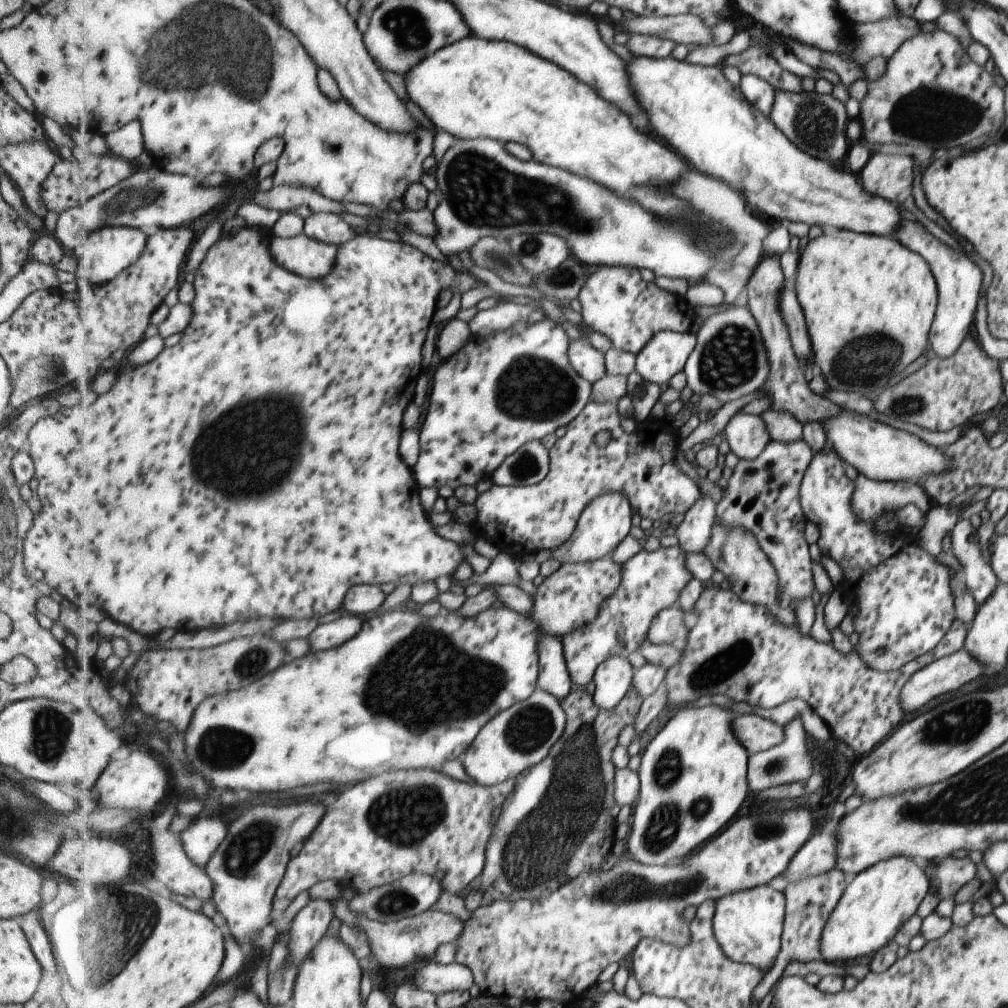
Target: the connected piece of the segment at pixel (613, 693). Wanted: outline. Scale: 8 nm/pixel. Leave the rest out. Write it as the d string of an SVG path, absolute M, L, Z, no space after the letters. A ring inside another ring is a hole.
M608 658L594 674L595 702L604 709L619 706L633 686L635 672L626 658Z

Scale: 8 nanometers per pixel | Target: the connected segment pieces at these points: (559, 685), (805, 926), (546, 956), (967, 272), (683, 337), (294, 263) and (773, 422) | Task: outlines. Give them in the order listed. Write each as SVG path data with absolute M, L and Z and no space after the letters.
M546 636L540 639L539 648L541 669L536 688L550 692L562 701L576 687L566 663L564 646Z
M833 868L818 875L787 883L782 892L784 902L779 952L775 955L772 967L765 973L767 978L763 978L763 982L759 982L759 990L755 990L755 1001L759 1003L769 992L771 986L775 984L790 960L805 963L822 957L821 934L823 934L823 928L827 925L831 912L833 912L837 902L841 900L842 894L845 892L847 880L848 877L839 868Z
M798 807L791 810L778 811L771 810L771 812L759 812L759 814L747 814L732 822L725 830L709 841L701 850L695 851L686 861L680 862L677 865L646 865L630 858L629 855L623 855L618 858L618 862L608 871L590 871L583 873L553 894L543 897L542 899L499 899L497 902L491 903L486 907L479 906L473 912L468 921L465 921L464 931L461 938L457 942L457 949L455 953L455 962L467 965L474 972L474 979L481 990L482 995L491 995L496 998L508 998L511 996L522 998L523 1000L535 1002L537 998L549 998L557 1002L561 1002L565 1007L572 1006L577 1000L584 1000L585 994L597 985L597 978L599 974L615 962L621 964L623 958L627 958L629 954L634 954L638 948L638 944L643 939L658 939L661 942L669 942L669 944L677 944L677 946L685 946L692 940L690 932L690 924L685 922L685 908L691 904L699 904L700 907L706 900L718 900L721 897L733 894L737 891L752 889L753 887L767 884L771 878L775 878L777 874L785 871L787 865L790 864L791 857L801 850L802 846L806 844L807 838L811 836L811 814L809 809Z
M903 220L893 234L889 234L897 242L917 253L927 263L938 287L938 302L934 322L930 330L931 353L940 357L949 357L955 353L963 342L963 332L969 324L971 314L975 312L975 302L979 298L981 286L981 270L969 260L965 253L941 243L917 221Z
M663 331L657 333L647 343L641 353L636 354L636 371L648 381L657 384L667 384L669 380L684 370L694 352L698 341L697 334L682 333L677 331Z
M304 232L291 238L281 238L272 234L271 240L273 240L273 244L270 246L270 251L275 260L288 271L303 278L319 279L323 278L323 276L326 277L334 269L337 262L338 246L311 238Z
M767 409L758 414L767 426L770 438L784 443L795 442L802 438L801 423L783 409Z

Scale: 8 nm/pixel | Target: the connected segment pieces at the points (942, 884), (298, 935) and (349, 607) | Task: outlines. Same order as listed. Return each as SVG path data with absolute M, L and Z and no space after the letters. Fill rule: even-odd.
M948 858L933 860L936 862L931 875L932 888L938 894L938 900L953 898L955 892L975 878L975 864L968 858Z
M310 899L296 914L290 928L290 963L298 970L306 958L326 936L329 924L336 916L335 905L330 900Z
M362 584L350 588L343 610L351 614L369 614L383 606L387 594L379 585Z

